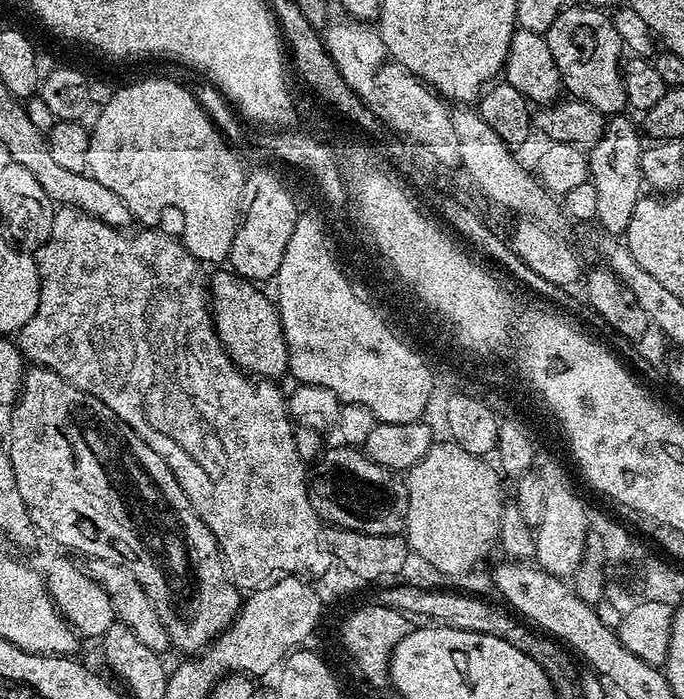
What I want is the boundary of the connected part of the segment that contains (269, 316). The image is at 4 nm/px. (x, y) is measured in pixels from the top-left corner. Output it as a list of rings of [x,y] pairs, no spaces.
[[[231,270],[220,272],[210,280],[212,325],[226,354],[237,368],[256,378],[277,378],[288,372],[288,347],[280,325],[279,311],[271,299],[259,292],[251,280],[243,280]]]

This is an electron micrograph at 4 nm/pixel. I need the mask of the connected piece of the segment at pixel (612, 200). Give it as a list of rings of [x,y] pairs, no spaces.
[[[616,114],[605,123],[604,136],[591,149],[588,159],[590,183],[598,193],[596,220],[612,238],[620,238],[627,233],[636,204],[642,198],[640,156],[646,151],[646,144],[640,141],[641,129],[637,125],[636,129],[626,117],[624,114]]]

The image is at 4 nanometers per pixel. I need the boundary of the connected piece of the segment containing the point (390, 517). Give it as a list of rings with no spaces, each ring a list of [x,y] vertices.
[[[332,446],[311,469],[308,496],[321,521],[375,536],[398,536],[408,522],[408,486],[403,475],[378,466],[359,447]]]

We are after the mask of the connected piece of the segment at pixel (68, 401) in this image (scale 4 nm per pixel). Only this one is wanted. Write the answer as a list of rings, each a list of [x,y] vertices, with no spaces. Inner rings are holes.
[[[32,366],[25,371],[20,385],[20,399],[16,401],[11,412],[12,425],[8,428],[8,441],[6,441],[8,457],[14,466],[14,478],[18,482],[18,491],[22,494],[22,502],[26,502],[26,510],[30,510],[30,518],[36,525],[37,533],[43,534],[43,537],[45,534],[52,541],[70,550],[80,552],[84,558],[104,560],[108,564],[126,566],[126,570],[130,570],[130,574],[134,574],[134,578],[138,578],[138,582],[142,586],[142,590],[146,590],[150,602],[154,602],[154,610],[158,610],[158,618],[162,618],[162,626],[166,626],[166,634],[171,647],[184,652],[180,654],[203,652],[216,637],[222,635],[232,625],[232,619],[240,610],[242,592],[232,580],[214,534],[192,508],[182,486],[178,484],[174,474],[171,473],[170,466],[126,422],[120,421],[114,414],[114,410],[110,410],[110,406],[106,406],[98,398],[78,390],[78,386],[66,382],[66,378],[54,374],[49,368]]]

